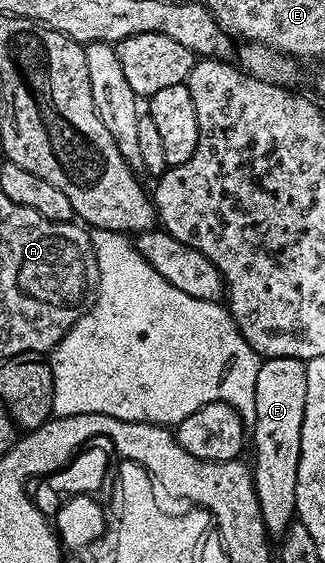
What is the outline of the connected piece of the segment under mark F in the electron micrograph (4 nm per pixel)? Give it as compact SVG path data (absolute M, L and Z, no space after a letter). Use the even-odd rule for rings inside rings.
M271 357L262 360L259 367L259 379L255 379L255 419L251 423L251 445L257 452L257 458L251 461L253 484L256 485L258 503L262 517L270 534L281 535L289 528L295 517L297 500L295 483L299 471L301 454L301 436L303 435L303 415L307 399L306 362L300 357Z

